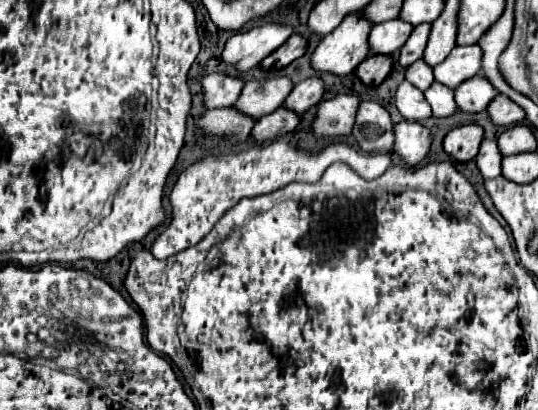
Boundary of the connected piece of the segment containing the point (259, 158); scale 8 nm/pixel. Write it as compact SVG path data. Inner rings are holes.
M275 140L265 146L249 146L247 150L233 152L233 154L207 156L207 158L187 166L181 172L181 176L171 192L173 218L171 218L169 226L161 232L161 236L155 240L155 244L151 246L151 252L159 260L165 260L185 248L191 248L197 242L201 242L211 232L215 222L229 208L233 208L241 198L269 194L277 188L287 186L289 182L317 182L333 162L345 162L361 178L373 180L373 178L379 178L391 166L391 156L389 154L363 154L343 142L329 144L321 152L311 154L311 152L295 148L283 140Z

